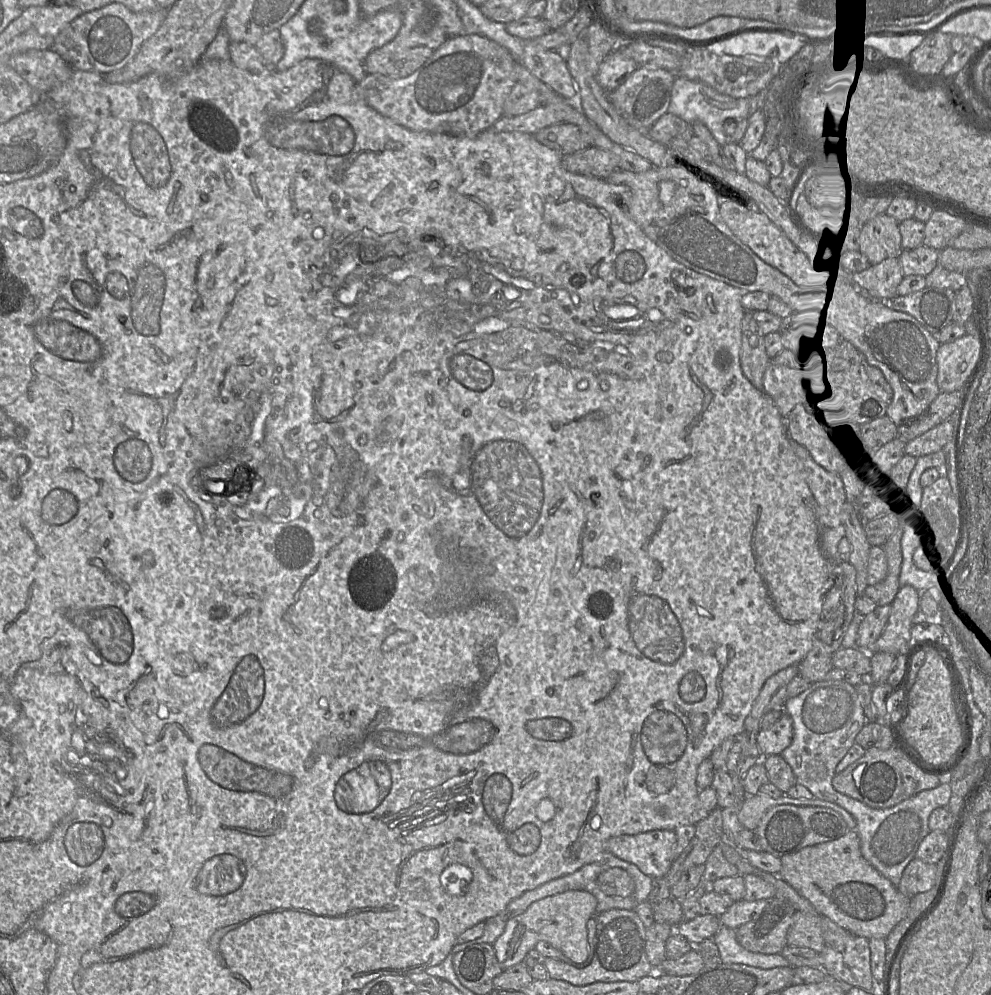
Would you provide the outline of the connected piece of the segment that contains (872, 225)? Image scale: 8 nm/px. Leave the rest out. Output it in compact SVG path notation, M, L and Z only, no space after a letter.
M886 213L873 217L859 231L858 249L865 254L870 265L876 265L887 258L899 257L902 251L899 222Z

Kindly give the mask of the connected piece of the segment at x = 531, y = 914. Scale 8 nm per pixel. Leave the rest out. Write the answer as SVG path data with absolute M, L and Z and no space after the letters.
M568 890L532 903L523 913L511 918L493 944L496 957L505 970L522 963L539 941L550 943L575 964L588 958L587 922L596 914L597 899L588 891Z

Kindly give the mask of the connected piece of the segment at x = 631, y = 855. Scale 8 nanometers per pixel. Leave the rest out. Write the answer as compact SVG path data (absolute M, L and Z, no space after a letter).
M652 830L637 835L620 835L606 841L604 850L636 865L653 879L662 878L674 862L676 834Z

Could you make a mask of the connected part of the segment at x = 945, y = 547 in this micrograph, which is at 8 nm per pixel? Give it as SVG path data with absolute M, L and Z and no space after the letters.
M946 475L940 476L933 484L923 488L919 504L919 519L921 542L932 554L939 573L954 556L965 530L957 495L954 494Z

